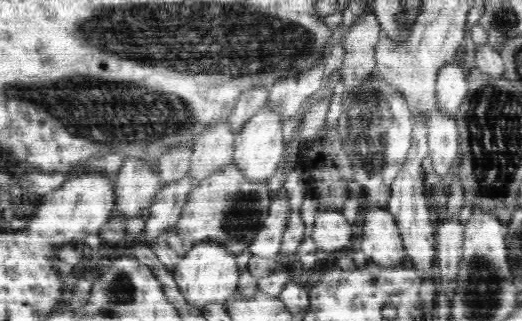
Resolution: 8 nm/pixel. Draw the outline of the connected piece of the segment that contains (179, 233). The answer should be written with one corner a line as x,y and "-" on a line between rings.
231,162
195,185
187,196
182,215
173,230
164,232
163,236
149,244
149,248
169,272
172,272
185,252
191,251
193,244
219,242
223,244
221,247
225,250
229,248
233,255
237,256
249,247
249,242
263,226
265,216
269,212
269,204
271,193
266,182
251,182
251,179
240,174
239,167

